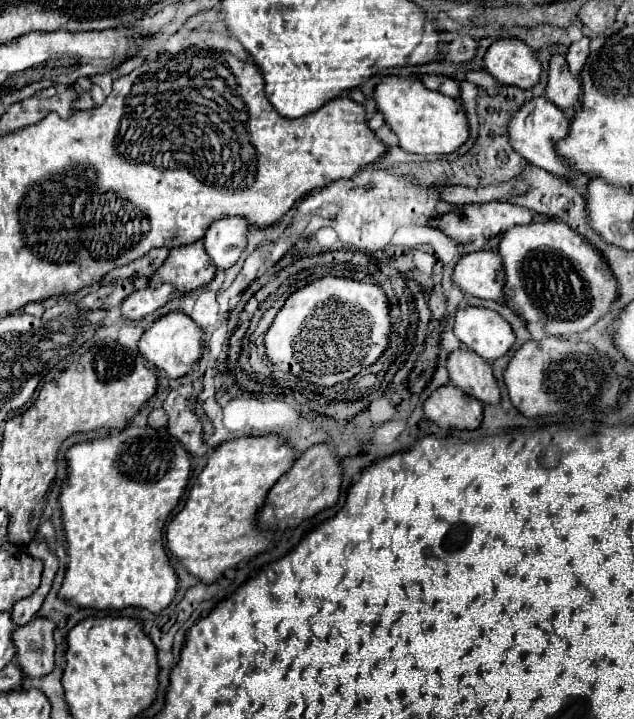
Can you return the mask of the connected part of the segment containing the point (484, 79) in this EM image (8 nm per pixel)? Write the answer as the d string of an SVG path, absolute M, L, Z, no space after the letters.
M470 70L470 72L464 74L464 78L474 82L476 86L486 86L488 90L496 90L498 88L498 82L490 74L486 74L484 70Z

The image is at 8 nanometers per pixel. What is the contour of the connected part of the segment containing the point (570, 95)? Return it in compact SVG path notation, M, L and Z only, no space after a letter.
M554 54L548 64L548 84L546 98L562 110L572 110L580 96L580 80L570 74L566 56Z

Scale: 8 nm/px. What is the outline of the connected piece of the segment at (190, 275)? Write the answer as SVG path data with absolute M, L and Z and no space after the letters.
M198 240L196 244L172 248L164 266L148 278L148 286L156 288L162 286L162 282L168 282L176 292L186 294L206 286L214 278L214 272L216 266L212 266L212 260L204 250L204 242Z

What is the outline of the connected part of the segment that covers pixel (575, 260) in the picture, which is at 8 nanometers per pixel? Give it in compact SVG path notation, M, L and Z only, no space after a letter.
M558 218L506 230L496 252L504 268L504 304L526 322L544 324L544 332L550 336L588 330L618 296L618 284L598 250Z

